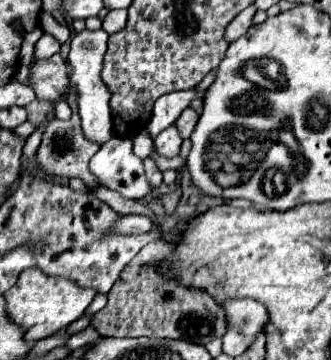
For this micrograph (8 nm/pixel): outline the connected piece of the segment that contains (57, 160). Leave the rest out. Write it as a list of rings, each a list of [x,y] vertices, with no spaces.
[[[73,112],[71,120],[51,120],[49,126],[43,132],[43,140],[41,146],[37,150],[37,166],[49,174],[49,176],[57,176],[57,178],[81,178],[87,186],[97,186],[99,182],[93,178],[93,174],[89,172],[89,158],[99,150],[99,144],[95,142],[87,142],[83,132],[81,132],[81,122],[79,116]]]

